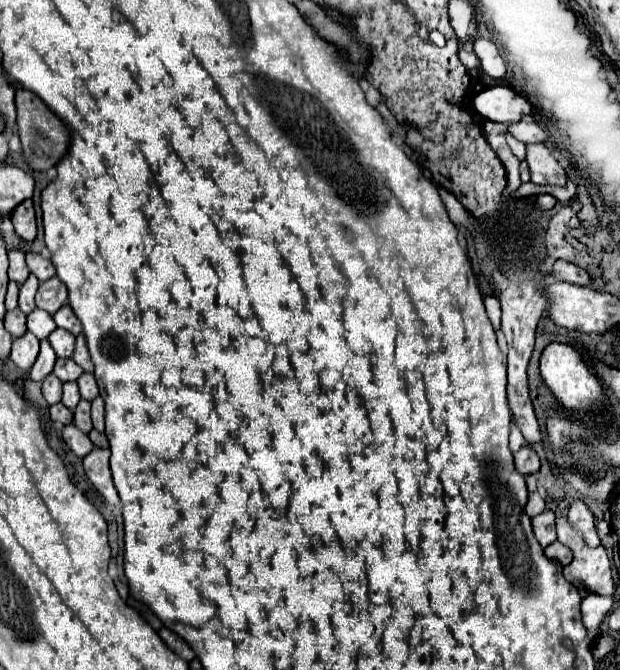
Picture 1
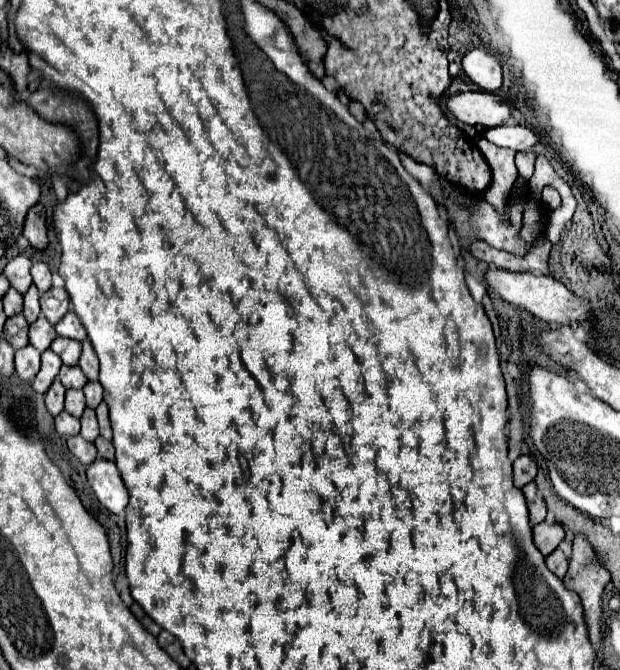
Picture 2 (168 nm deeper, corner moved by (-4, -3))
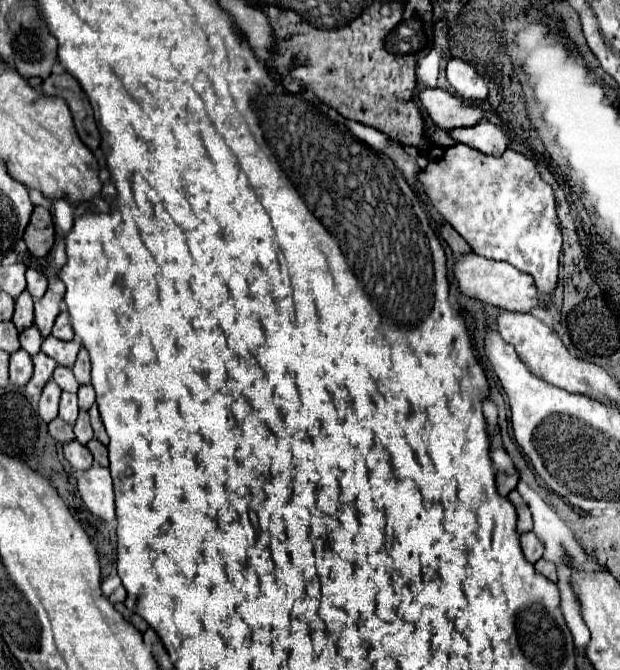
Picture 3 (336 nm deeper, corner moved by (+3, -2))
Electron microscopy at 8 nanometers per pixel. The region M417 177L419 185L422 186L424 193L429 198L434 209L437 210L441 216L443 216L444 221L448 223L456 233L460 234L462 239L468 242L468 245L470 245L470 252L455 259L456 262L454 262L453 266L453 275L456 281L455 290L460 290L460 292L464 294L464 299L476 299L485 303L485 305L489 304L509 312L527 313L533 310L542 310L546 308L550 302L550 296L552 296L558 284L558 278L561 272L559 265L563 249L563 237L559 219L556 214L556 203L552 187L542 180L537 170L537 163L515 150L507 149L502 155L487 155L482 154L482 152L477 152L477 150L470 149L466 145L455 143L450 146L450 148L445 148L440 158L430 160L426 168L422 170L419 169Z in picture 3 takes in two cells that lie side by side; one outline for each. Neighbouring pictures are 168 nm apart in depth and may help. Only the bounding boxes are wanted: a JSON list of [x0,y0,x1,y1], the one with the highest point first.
[[417,143,563,310],[453,251,540,313]]

